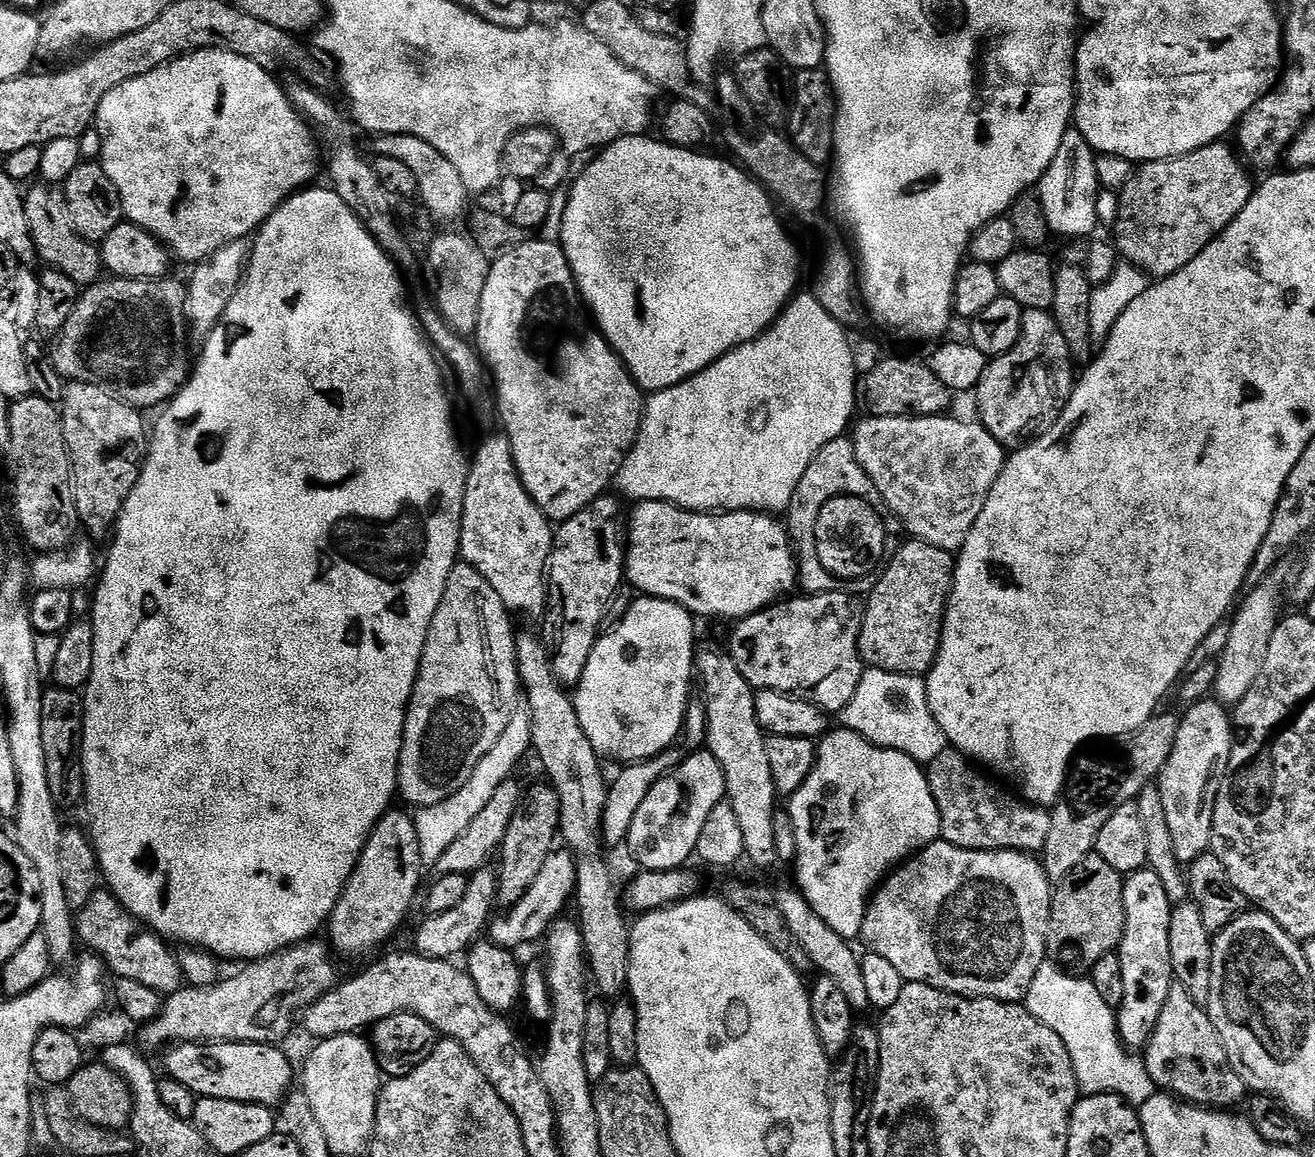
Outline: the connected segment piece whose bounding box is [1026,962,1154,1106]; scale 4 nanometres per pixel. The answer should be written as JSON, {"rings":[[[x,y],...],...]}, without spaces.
{"rings":[[[1046,962],[1028,987],[1026,1007],[1038,1022],[1050,1026],[1066,1042],[1070,1062],[1074,1062],[1074,1074],[1085,1093],[1097,1096],[1109,1092],[1133,1106],[1146,1103],[1154,1095],[1154,1085],[1143,1059],[1121,1043],[1116,1030],[1116,1012],[1098,994],[1091,979],[1071,975]]]}

